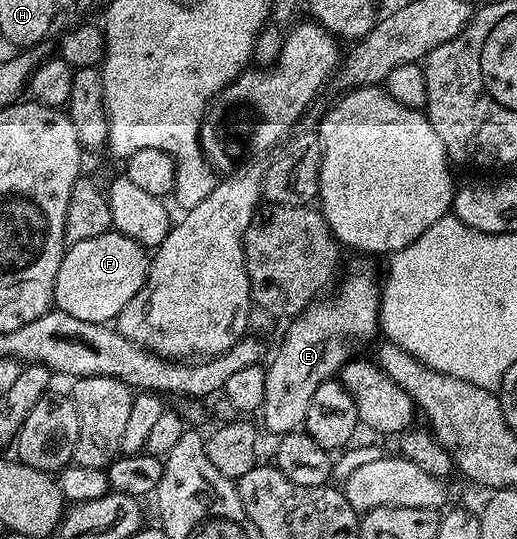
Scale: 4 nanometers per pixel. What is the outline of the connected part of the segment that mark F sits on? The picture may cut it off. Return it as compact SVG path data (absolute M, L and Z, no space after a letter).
M115 230L71 245L58 266L58 278L54 282L52 295L55 307L70 314L70 318L82 318L82 322L108 324L115 321L130 298L142 290L148 277L149 259L149 249Z

